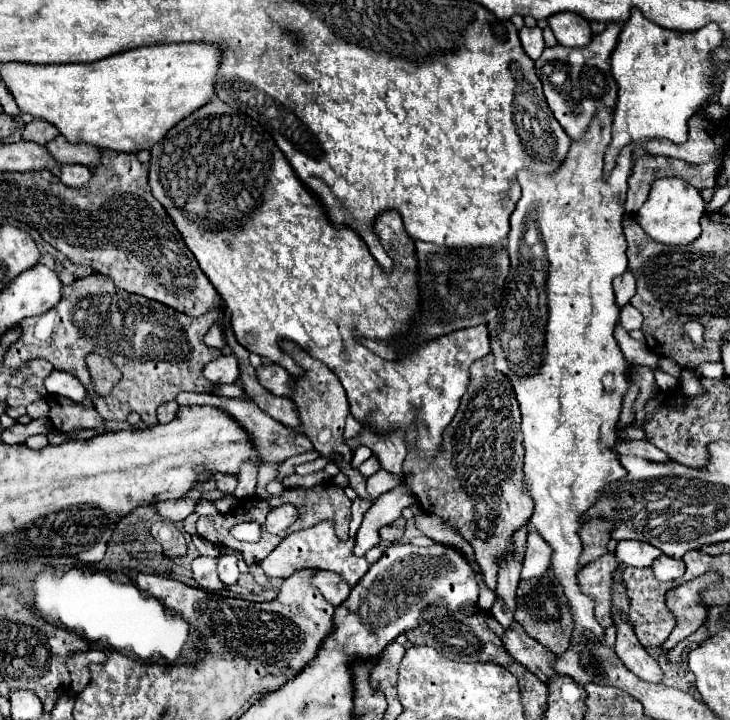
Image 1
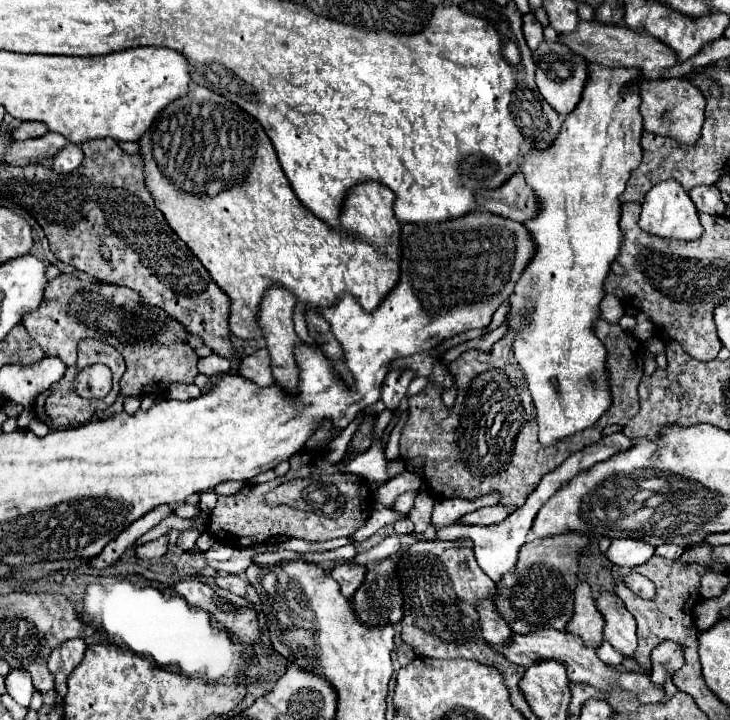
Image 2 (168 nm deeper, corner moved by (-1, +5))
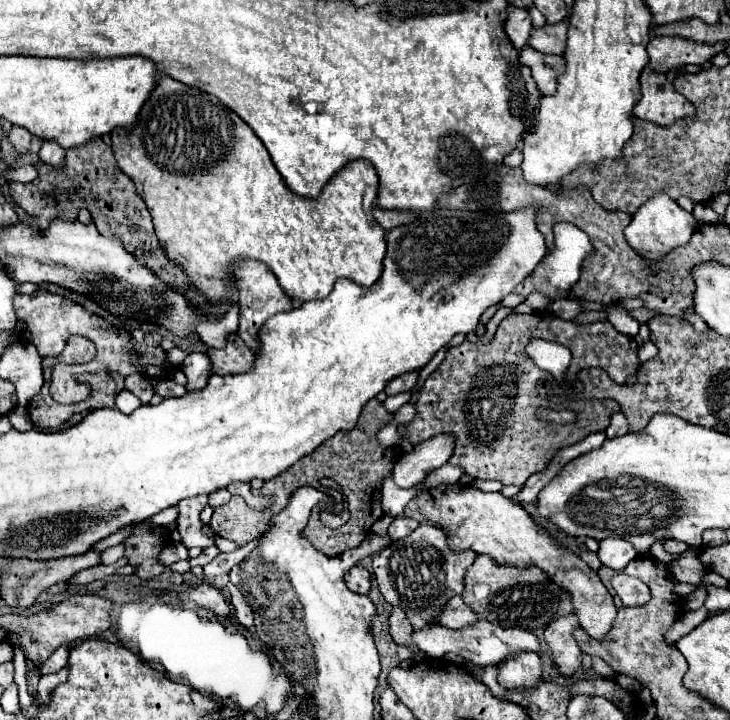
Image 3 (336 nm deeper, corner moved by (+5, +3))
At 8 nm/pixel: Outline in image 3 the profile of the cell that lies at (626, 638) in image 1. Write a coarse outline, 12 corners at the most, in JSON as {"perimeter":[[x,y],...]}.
{"perimeter":[[421,488],[451,552],[541,568],[597,640],[613,596],[575,552],[501,492]]}

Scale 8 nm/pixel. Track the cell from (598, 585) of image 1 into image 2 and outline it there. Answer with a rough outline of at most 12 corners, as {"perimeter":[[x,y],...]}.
{"perimeter":[[591,586],[575,588],[575,614],[565,630],[601,646],[605,622]]}

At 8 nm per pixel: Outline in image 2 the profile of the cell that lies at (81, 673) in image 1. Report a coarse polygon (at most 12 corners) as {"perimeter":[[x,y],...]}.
{"perimeter":[[67,640],[49,656],[55,690],[67,694],[67,678],[87,650],[85,640]]}

